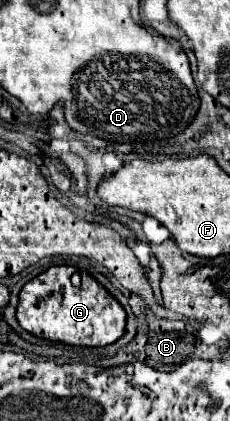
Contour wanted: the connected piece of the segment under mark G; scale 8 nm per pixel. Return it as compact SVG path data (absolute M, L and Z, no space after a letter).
M52 266L46 272L30 280L22 292L16 310L18 324L34 336L66 342L70 346L108 346L124 336L126 312L122 304L88 272L82 272L82 286L74 288L70 276L74 266Z

